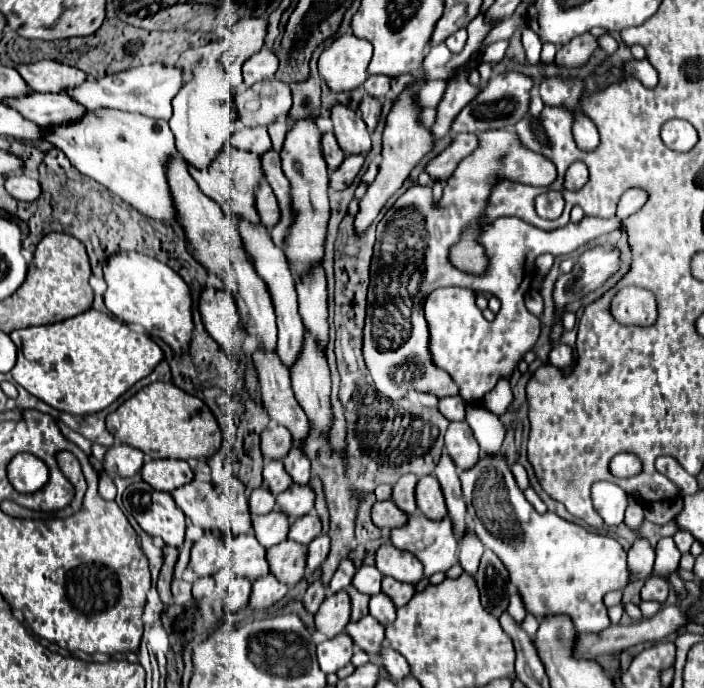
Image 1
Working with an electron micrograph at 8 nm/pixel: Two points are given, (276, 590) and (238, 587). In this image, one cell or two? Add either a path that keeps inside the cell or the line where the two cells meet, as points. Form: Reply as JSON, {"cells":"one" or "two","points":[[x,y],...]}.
{"cells":"two","points":[[247,607],[250,600],[250,595],[252,592],[254,581]]}

